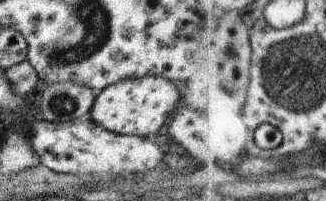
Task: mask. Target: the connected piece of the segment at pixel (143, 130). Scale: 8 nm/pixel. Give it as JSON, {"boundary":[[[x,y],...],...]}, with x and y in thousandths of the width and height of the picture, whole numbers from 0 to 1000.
{"boundary":[[[448,373],[359,403],[313,443],[291,483],[270,587],[298,607],[313,642],[436,687],[469,687],[500,657],[525,562],[546,532],[552,463],[534,408],[506,383]]]}

